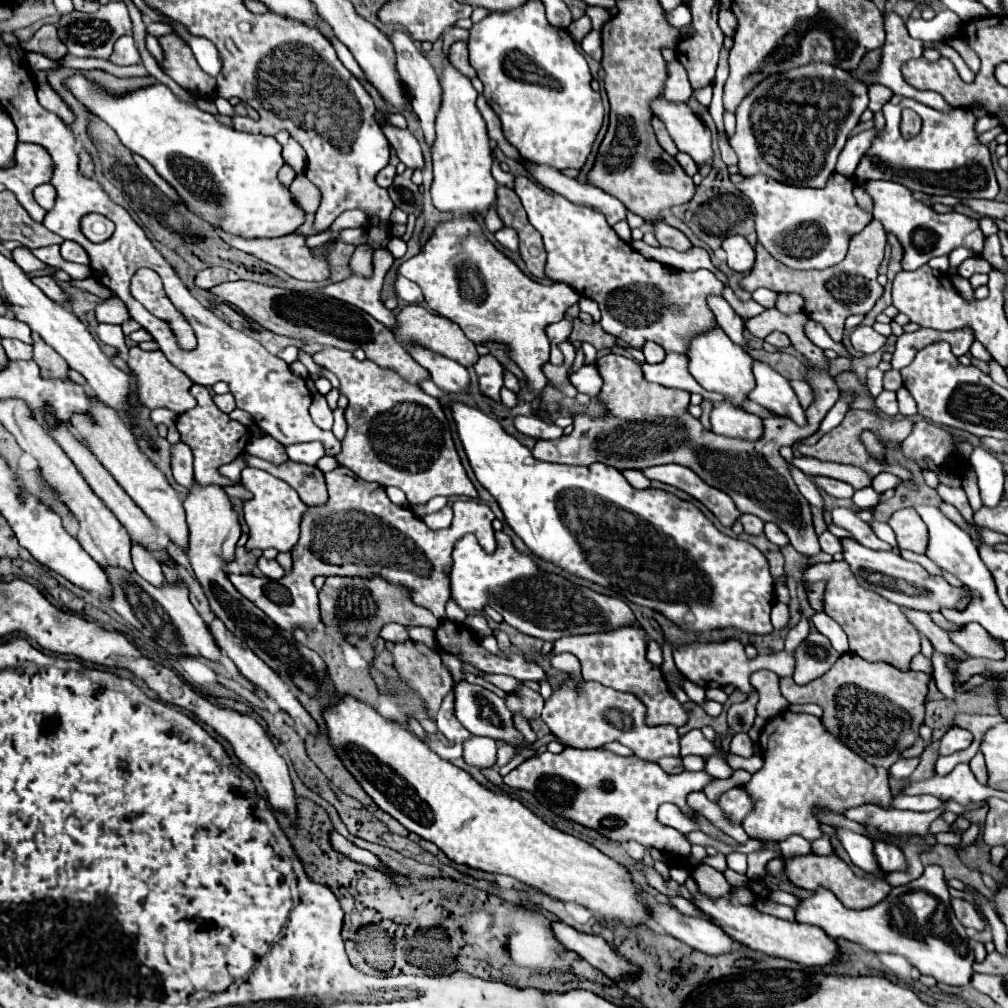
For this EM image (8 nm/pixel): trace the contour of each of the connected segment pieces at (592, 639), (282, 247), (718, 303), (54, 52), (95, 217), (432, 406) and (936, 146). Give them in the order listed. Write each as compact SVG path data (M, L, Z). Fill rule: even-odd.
M627 626L603 634L565 636L553 642L551 654L561 652L571 652L579 658L585 680L595 680L619 692L635 694L647 706L647 724L681 726L687 722L687 712L669 692L667 680L663 678L659 666L653 666L645 660L645 630L641 626Z
M213 226L215 232L233 248L243 250L247 254L255 254L257 258L285 270L289 276L297 278L297 280L327 280L329 278L329 266L325 262L325 258L317 258L311 254L311 250L305 246L305 236L301 234L287 234L281 238L243 238L243 236L233 236L225 230L221 230L219 226Z
M713 296L709 298L709 308L717 316L719 326L725 330L725 334L731 338L731 342L739 344L745 352L751 350L749 340L743 336L743 318L731 308L731 304L723 296Z
M43 24L43 26L37 30L37 34L25 44L25 50L27 50L27 52L45 54L45 56L51 58L51 60L57 60L57 58L63 58L63 56L65 56L63 42L59 42L57 28L55 28L53 24Z
M91 213L82 218L81 231L91 242L105 242L113 234L113 226L103 215Z
M323 348L313 354L315 364L331 370L341 382L341 394L347 396L347 436L343 438L343 450L337 456L341 466L353 470L359 478L367 482L377 482L381 486L397 486L405 492L409 504L429 502L433 496L469 496L477 498L477 490L471 484L465 468L461 466L461 458L457 454L453 432L449 420L443 412L443 404L425 394L419 386L407 384L393 370L385 370L371 360L357 360L353 352L343 352L339 348Z
M893 96L889 102L885 102L883 116L887 126L885 130L879 130L871 150L865 154L863 162L859 162L855 176L867 180L895 180L909 190L937 196L993 200L999 194L999 184L991 166L991 154L987 146L977 142L977 132L973 128L975 114L971 110L955 108L951 114L943 114L917 100ZM903 108L911 108L923 118L921 132L909 140L905 140L899 132L899 118Z

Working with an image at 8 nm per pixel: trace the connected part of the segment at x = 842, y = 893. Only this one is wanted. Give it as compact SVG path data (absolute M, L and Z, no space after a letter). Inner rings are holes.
M807 854L807 856L795 856L791 860L785 860L785 872L789 876L789 880L793 884L797 884L799 888L805 890L819 890L825 888L829 892L833 892L839 902L847 908L871 908L875 904L879 904L891 890L891 886L883 880L863 880L859 876L855 876L849 868L847 862L843 862L839 856L817 856L817 854Z

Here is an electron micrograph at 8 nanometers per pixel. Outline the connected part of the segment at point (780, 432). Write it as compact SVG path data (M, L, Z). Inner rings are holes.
M769 308L763 314L749 318L745 328L755 338L765 338L771 332L779 330L785 332L793 346L809 360L809 378L815 386L815 400L807 408L807 426L795 426L795 422L787 418L767 418L763 420L765 436L759 442L743 442L735 438L723 438L705 430L697 418L687 412L685 404L685 390L665 388L659 384L651 384L643 378L641 366L635 360L629 360L619 354L607 354L597 360L599 374L603 378L603 388L599 400L605 402L609 416L603 420L591 420L587 414L575 416L575 428L571 434L561 436L559 440L537 440L532 454L543 462L557 462L557 464L593 464L605 462L615 466L617 470L645 470L657 464L683 464L691 468L701 480L709 486L715 486L729 494L735 506L741 512L755 512L755 516L765 518L765 522L775 522L791 540L791 546L803 554L807 560L821 552L817 534L811 522L811 506L799 492L793 476L791 476L791 462L785 460L779 450L783 446L793 446L799 438L811 436L819 422L825 418L829 408L837 402L839 390L833 382L833 376L825 370L825 354L819 346L815 346L805 334L807 314L781 314L777 308ZM663 420L671 420L663 424Z

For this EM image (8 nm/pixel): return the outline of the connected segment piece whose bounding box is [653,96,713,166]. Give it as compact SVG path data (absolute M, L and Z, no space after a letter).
M661 96L653 102L653 114L665 122L677 148L689 154L697 166L713 162L711 132L687 104L671 104Z

